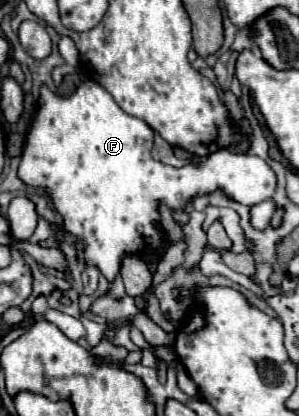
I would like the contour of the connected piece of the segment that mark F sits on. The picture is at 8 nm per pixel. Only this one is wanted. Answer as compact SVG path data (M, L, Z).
M96 82L80 84L78 90L68 98L60 98L48 88L42 88L38 104L40 108L36 112L36 118L26 138L18 176L28 186L44 188L48 192L54 208L64 218L66 230L86 242L86 248L78 252L78 260L98 266L100 272L110 282L120 270L120 262L124 254L136 254L136 252L152 254L166 244L164 234L158 230L158 218L160 218L158 204L166 204L168 208L182 210L184 204L192 200L194 194L212 194L218 188L222 188L232 200L248 206L268 200L274 194L276 176L270 170L270 166L258 156L232 154L226 148L222 148L210 154L206 162L202 164L192 162L184 168L172 168L162 162L156 162L150 154L152 140L154 140L152 128L140 118L126 114L114 102L114 98L110 98L110 94Z

